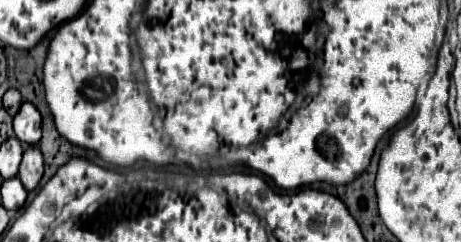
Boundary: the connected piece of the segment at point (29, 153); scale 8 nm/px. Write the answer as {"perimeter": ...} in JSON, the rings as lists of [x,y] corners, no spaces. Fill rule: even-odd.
{"perimeter":[[[28,146],[26,152],[24,152],[24,158],[22,158],[22,164],[20,164],[18,178],[24,184],[24,188],[30,192],[40,184],[42,174],[44,174],[42,154],[40,154],[40,150],[36,146]]]}

